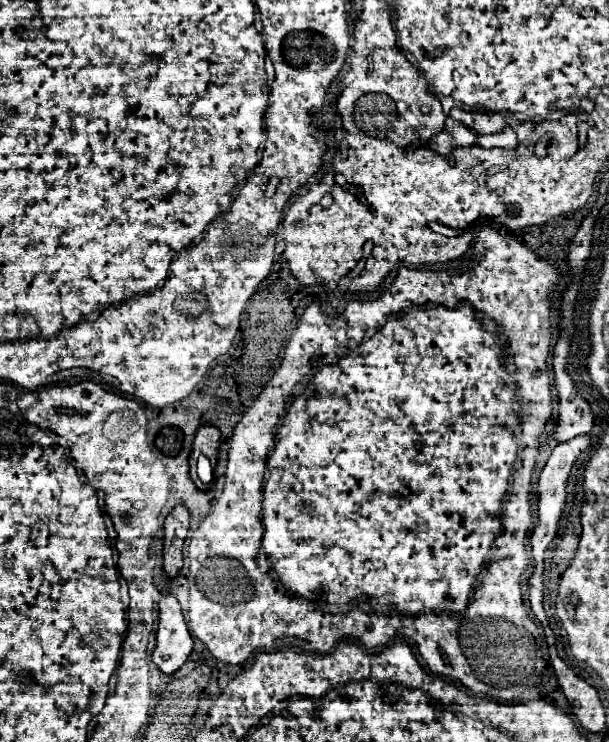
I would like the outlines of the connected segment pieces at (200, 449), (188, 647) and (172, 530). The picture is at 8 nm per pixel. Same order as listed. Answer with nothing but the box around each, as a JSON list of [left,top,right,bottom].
[[188,423,220,489],[154,593,192,673],[164,503,190,577]]

